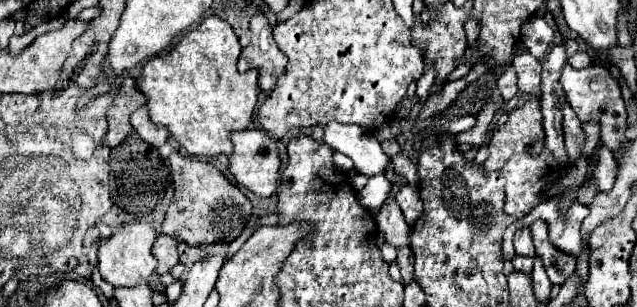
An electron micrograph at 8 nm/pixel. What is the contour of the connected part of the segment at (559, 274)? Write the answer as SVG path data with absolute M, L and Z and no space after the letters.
M537 220L531 226L531 236L535 252L541 258L551 284L563 284L575 272L575 258L567 258L567 254L555 250L555 246L547 238L547 222Z

